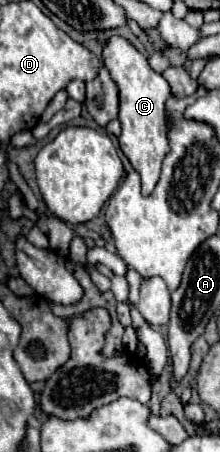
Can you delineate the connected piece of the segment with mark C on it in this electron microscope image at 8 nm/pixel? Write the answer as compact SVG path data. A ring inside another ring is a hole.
M111 37L109 43L103 49L103 63L109 69L113 81L119 85L119 123L121 123L121 135L119 145L125 157L131 161L133 169L141 177L141 193L147 197L153 193L161 163L165 155L169 153L169 139L167 139L167 127L165 127L165 101L171 95L169 83L163 79L163 75L155 73L147 59L123 37Z

